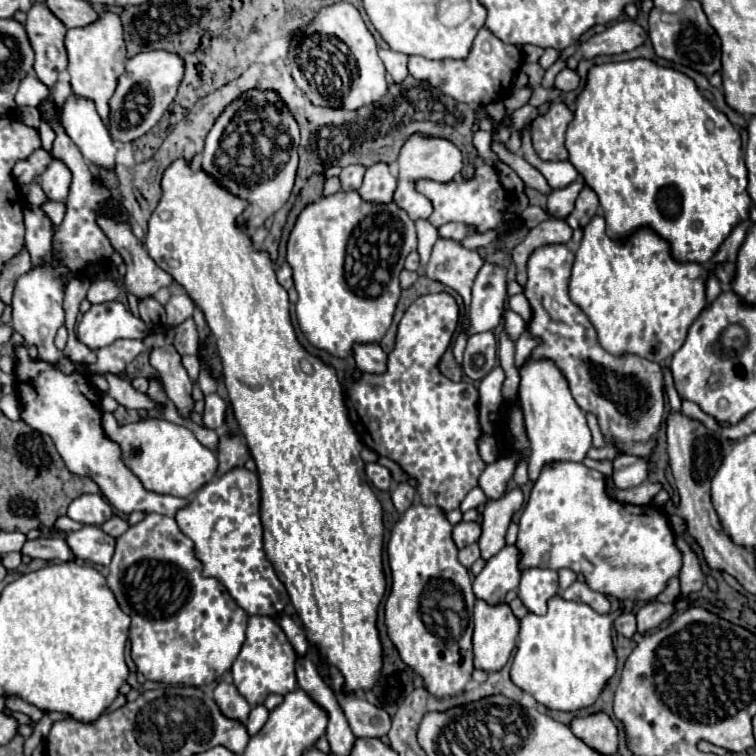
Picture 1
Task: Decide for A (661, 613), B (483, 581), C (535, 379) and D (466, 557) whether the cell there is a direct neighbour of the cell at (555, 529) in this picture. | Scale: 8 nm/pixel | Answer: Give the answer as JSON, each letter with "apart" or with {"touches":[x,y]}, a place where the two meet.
{"A":{"touches":[647,601]},"B":{"touches":[518,557]},"C":{"touches":[553,463]},"D":"apart"}

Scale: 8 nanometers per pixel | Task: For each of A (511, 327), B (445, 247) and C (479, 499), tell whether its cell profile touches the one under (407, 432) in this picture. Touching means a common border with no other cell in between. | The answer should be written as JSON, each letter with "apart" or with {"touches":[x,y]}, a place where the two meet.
{"A":"apart","B":{"touches":[454,334]},"C":{"touches":[465,495]}}

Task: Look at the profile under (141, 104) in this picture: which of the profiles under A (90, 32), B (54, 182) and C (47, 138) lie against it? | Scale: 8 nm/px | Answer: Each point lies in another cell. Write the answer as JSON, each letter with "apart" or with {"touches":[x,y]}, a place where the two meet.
{"A":{"touches":[114,91]},"B":"apart","C":"apart"}

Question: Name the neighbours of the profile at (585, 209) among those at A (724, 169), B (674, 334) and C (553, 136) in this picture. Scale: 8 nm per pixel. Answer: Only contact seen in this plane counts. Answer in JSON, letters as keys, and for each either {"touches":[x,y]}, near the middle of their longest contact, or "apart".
{"A":{"touches":[596,194]},"B":{"touches":[590,220]},"C":"apart"}

